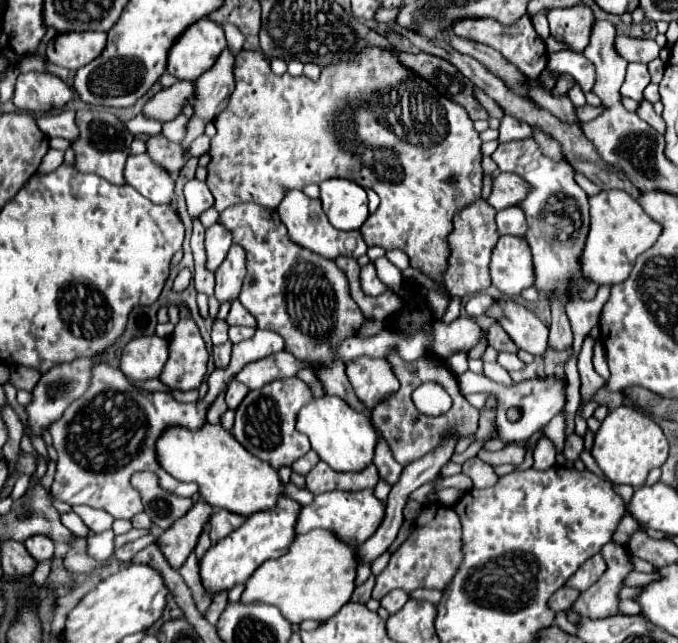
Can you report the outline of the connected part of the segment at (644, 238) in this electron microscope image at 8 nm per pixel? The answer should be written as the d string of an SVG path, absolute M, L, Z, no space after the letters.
M620 189L600 191L590 197L590 233L582 253L582 271L584 275L598 285L616 285L622 283L636 261L636 257L660 237L662 227L644 213L640 203L626 195Z

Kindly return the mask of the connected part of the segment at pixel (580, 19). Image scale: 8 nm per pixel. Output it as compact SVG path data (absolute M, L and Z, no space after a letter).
M578 3L566 9L552 9L548 11L550 33L570 45L572 51L582 53L590 39L590 29L594 27L594 13L588 5Z

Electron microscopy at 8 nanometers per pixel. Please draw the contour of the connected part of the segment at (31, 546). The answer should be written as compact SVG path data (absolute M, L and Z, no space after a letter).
M28 537L24 541L28 553L36 559L36 561L42 561L42 559L50 559L54 555L54 543L50 537Z

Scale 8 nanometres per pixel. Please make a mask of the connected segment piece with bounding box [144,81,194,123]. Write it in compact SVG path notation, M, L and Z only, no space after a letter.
M176 81L172 87L162 89L160 93L156 93L144 107L144 115L160 119L162 123L174 119L184 101L192 99L194 95L194 83L192 81Z

